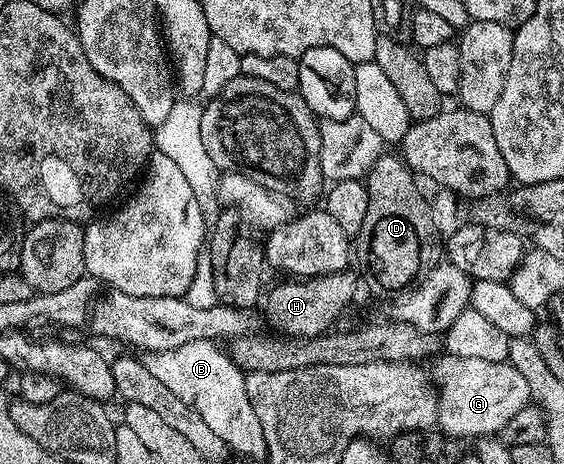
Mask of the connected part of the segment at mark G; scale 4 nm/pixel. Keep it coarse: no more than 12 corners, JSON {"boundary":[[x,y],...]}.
{"boundary":[[441,356],[439,430],[500,435],[530,405],[507,360]]}

